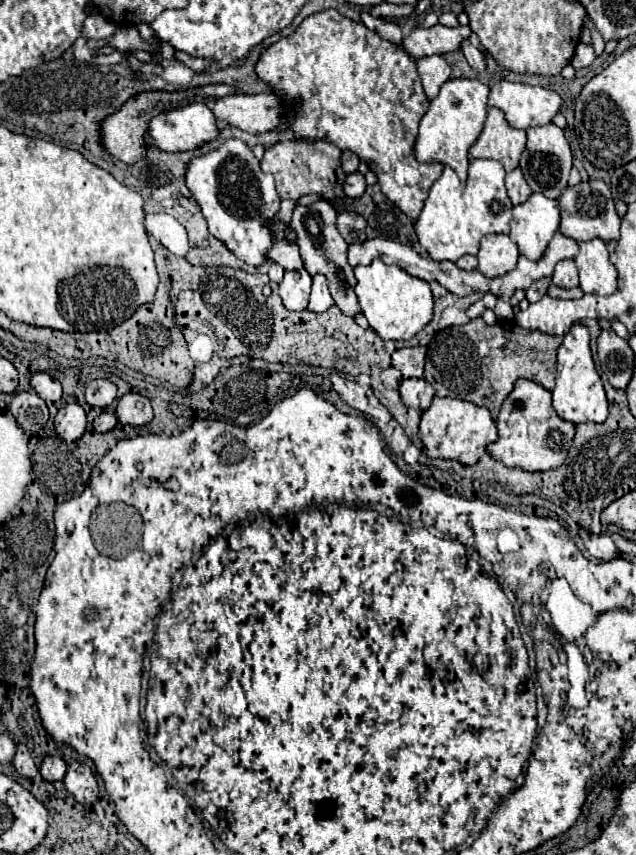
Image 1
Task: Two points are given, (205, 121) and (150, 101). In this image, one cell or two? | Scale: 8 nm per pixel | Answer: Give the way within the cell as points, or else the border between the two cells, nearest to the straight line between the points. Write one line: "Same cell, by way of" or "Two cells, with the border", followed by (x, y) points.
Two cells, with the border (148, 135), (149, 123), (158, 114), (175, 110), (183, 105), (188, 106), (189, 103), (195, 101), (203, 102), (210, 106)

